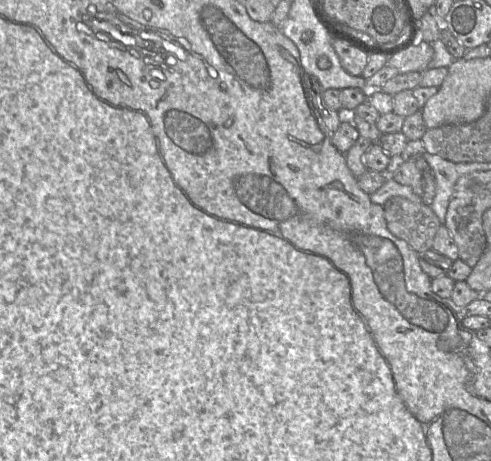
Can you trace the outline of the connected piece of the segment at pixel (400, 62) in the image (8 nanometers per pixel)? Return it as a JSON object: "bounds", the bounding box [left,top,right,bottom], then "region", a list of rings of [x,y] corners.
{"bounds":[387,40,434,73],"region":[[[418,40],[410,47],[388,58],[387,65],[401,73],[424,71],[434,56],[434,48],[429,42]]]}

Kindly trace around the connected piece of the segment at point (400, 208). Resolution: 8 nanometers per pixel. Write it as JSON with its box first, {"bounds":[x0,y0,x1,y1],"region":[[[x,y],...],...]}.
{"bounds":[382,196,442,254],"region":[[[400,196],[389,198],[382,206],[387,228],[394,236],[405,241],[418,254],[432,248],[442,223],[430,206]]]}

